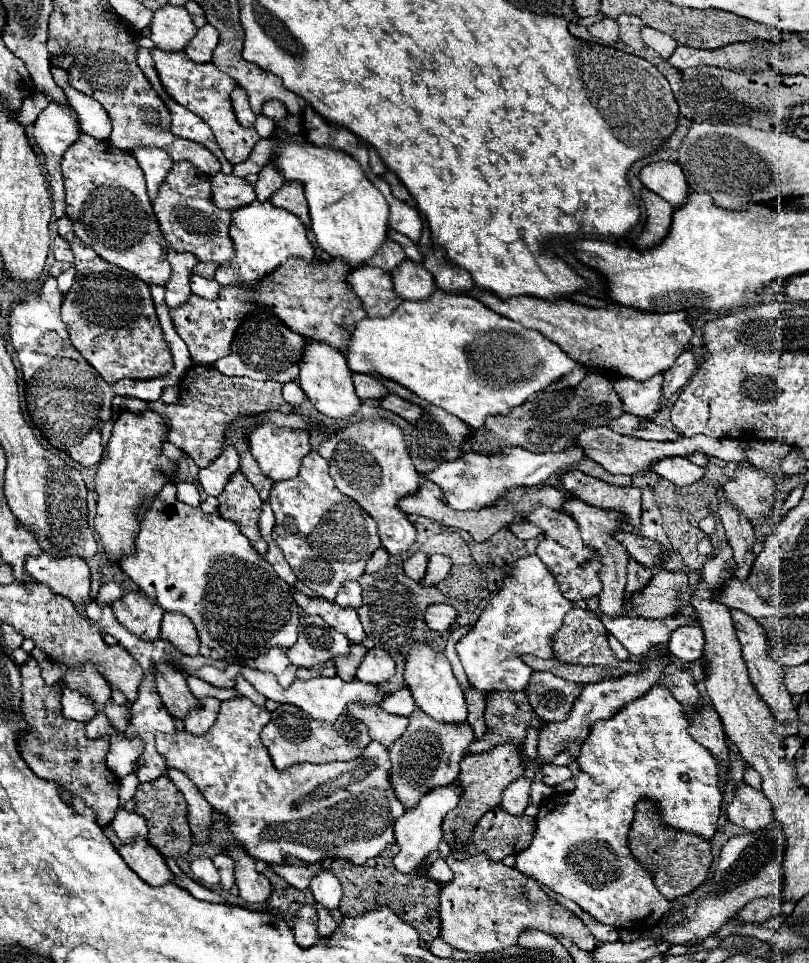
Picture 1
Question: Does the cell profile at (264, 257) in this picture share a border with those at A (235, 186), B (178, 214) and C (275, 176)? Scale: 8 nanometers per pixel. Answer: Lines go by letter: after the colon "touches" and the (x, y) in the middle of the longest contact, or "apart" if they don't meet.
A: touches (245, 205)
B: touches (232, 240)
C: touches (264, 200)

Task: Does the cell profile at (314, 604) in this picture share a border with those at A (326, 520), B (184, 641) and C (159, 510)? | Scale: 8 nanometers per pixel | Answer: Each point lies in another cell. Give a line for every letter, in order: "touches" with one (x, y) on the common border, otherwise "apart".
A: touches (325, 599)
B: apart
C: touches (297, 603)

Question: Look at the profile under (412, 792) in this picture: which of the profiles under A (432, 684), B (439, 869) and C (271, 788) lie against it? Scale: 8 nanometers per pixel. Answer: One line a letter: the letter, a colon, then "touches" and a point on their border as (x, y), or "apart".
A: touches (439, 721)
B: apart
C: touches (391, 783)

